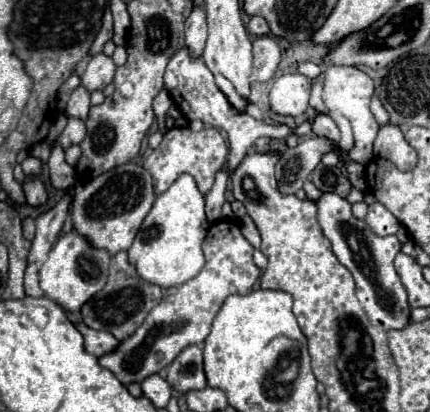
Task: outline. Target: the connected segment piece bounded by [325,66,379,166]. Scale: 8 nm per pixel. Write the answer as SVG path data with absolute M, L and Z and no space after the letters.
M331 66L331 68L325 70L325 82L327 82L327 90L331 92L331 96L335 96L341 114L347 116L347 120L353 126L355 144L349 150L349 158L355 160L357 164L365 166L367 162L373 160L373 140L375 140L377 130L379 130L377 120L369 112L369 102L371 102L371 96L373 96L373 80L365 72L361 72L353 66Z

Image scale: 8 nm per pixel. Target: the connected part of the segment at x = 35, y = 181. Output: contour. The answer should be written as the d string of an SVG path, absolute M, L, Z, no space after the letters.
M31 178L31 180L23 182L23 192L25 192L29 206L41 206L41 204L47 204L47 200L49 200L47 188L39 178Z

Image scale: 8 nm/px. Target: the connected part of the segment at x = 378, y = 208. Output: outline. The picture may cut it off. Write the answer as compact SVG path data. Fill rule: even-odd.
M373 202L369 204L369 212L365 216L367 226L379 234L379 236L389 236L389 234L397 234L397 230L401 228L399 220L381 204L381 202Z

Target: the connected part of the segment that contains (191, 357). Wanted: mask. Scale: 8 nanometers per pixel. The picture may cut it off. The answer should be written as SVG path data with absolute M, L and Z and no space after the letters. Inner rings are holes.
M187 346L167 368L167 382L177 392L201 390L207 386L203 374L203 352L199 346Z

